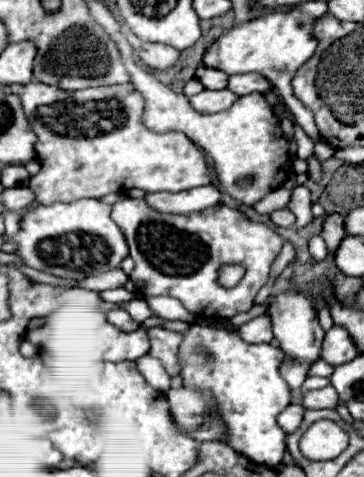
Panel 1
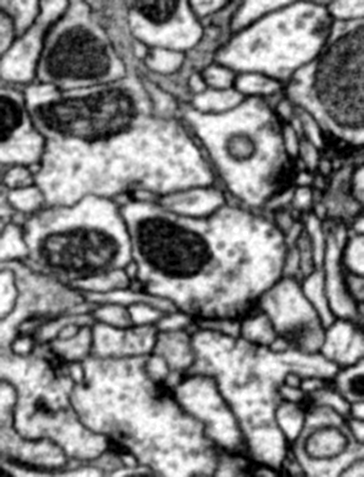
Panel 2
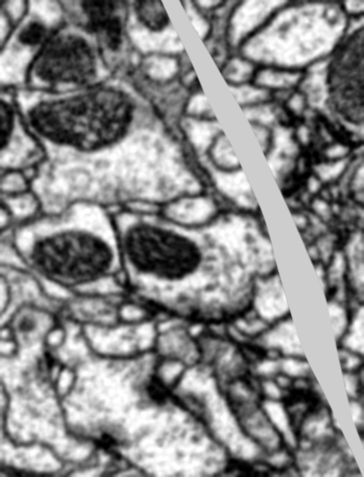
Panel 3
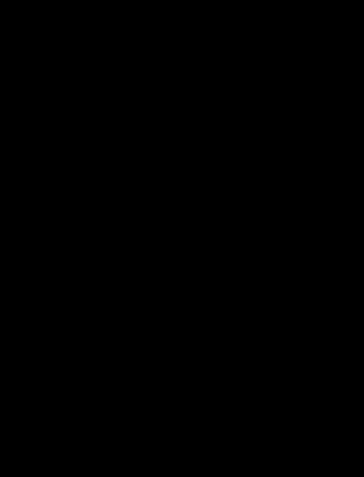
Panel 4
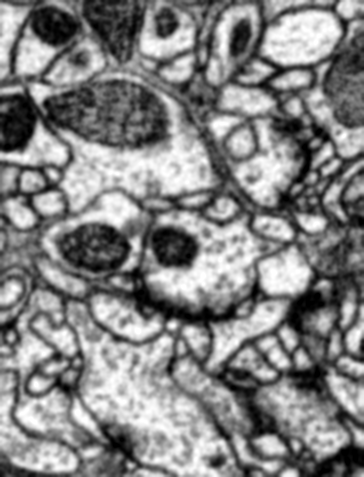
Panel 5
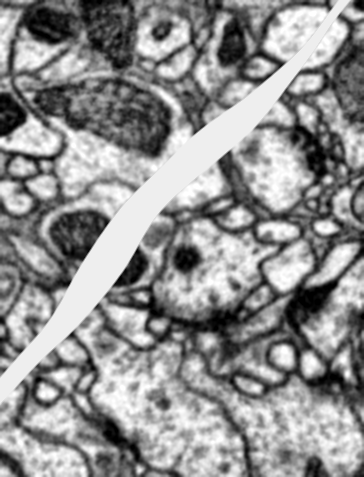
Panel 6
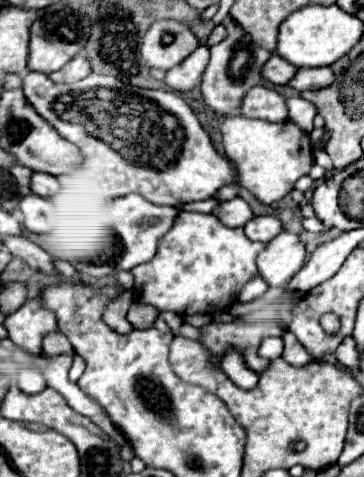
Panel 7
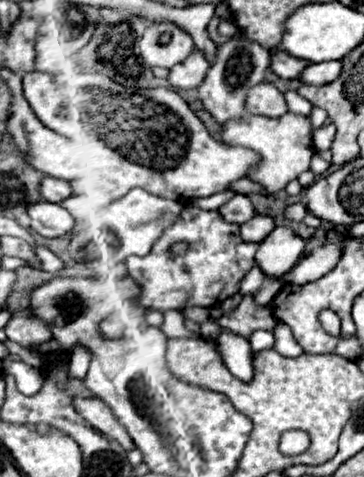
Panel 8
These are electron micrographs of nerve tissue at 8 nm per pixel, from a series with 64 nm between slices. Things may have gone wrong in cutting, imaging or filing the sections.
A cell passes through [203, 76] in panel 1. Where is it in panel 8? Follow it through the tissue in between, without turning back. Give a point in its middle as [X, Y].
[283, 66]

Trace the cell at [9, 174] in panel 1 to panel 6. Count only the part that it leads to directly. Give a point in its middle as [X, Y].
[21, 167]

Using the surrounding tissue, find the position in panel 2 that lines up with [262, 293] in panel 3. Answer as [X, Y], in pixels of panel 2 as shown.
[271, 289]

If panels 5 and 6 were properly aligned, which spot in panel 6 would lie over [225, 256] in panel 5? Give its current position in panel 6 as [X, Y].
[231, 262]

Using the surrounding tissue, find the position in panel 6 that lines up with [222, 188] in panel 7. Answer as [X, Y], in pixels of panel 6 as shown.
[230, 197]

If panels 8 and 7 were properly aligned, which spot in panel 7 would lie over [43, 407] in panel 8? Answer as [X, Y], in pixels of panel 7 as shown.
[42, 403]

